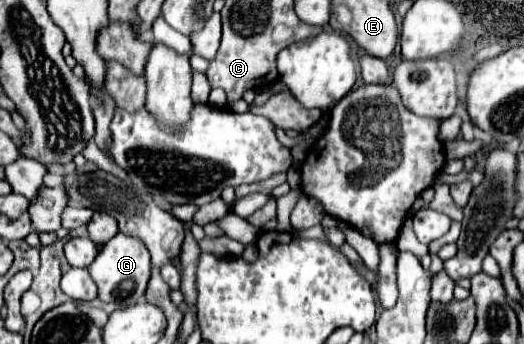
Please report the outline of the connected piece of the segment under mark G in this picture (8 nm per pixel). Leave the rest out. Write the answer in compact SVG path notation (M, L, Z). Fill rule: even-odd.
M124 233L114 235L106 245L102 245L98 257L88 267L94 283L98 285L98 299L104 303L116 303L120 307L134 305L138 299L144 297L146 285L150 281L150 269L152 265L146 245L140 239L128 237Z

